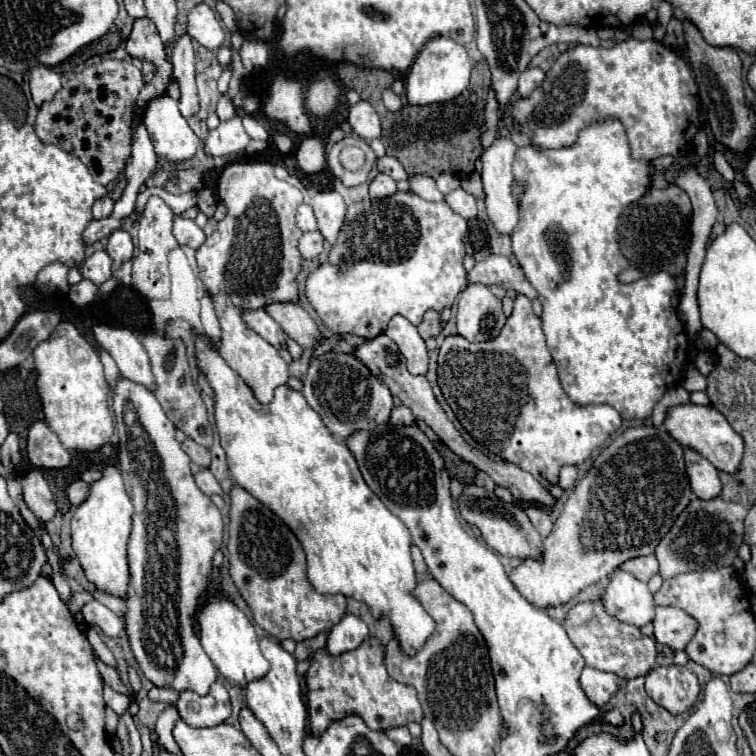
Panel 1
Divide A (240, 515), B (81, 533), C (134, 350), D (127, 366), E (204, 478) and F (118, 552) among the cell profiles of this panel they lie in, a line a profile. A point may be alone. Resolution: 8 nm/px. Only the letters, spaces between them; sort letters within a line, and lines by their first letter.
A
B F
C D
E

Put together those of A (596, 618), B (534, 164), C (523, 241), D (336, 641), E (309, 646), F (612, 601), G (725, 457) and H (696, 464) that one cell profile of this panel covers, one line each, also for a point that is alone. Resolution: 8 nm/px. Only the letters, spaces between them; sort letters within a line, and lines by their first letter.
A
B C
D
E
F
G
H

